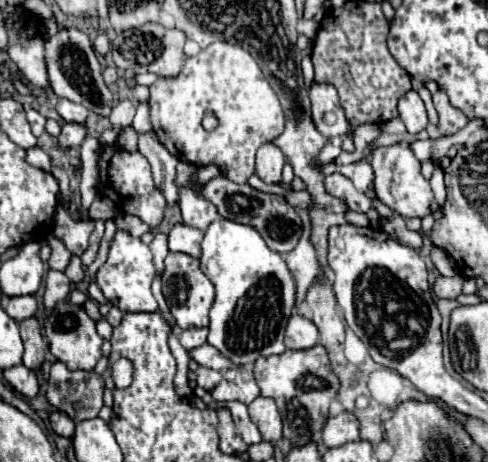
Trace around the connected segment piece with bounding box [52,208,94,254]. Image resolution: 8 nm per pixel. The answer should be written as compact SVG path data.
M58 208L54 214L54 230L52 234L64 242L64 246L72 254L82 254L88 246L88 236L94 230L92 222L74 220L64 208Z

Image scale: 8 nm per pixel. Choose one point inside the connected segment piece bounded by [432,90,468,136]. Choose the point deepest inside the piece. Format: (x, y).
(450, 120)

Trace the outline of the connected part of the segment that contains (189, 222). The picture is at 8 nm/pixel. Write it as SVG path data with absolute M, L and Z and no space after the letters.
M180 188L180 210L186 226L206 230L214 220L218 220L218 212L214 204L206 198L200 198L192 188Z

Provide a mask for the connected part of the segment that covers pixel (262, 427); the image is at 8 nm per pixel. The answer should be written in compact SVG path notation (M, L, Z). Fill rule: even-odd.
M258 396L248 406L248 412L250 412L250 420L258 426L258 430L262 432L262 438L266 442L274 444L282 438L282 418L280 418L280 412L278 412L274 400Z

